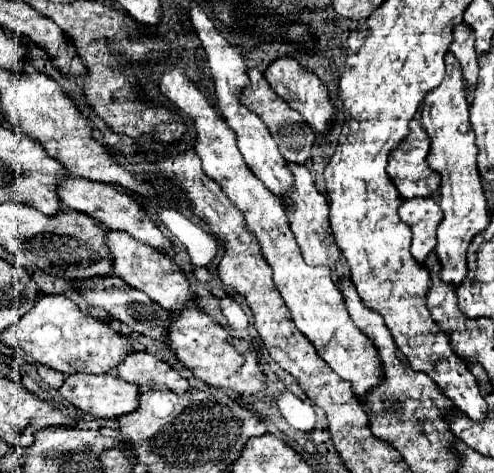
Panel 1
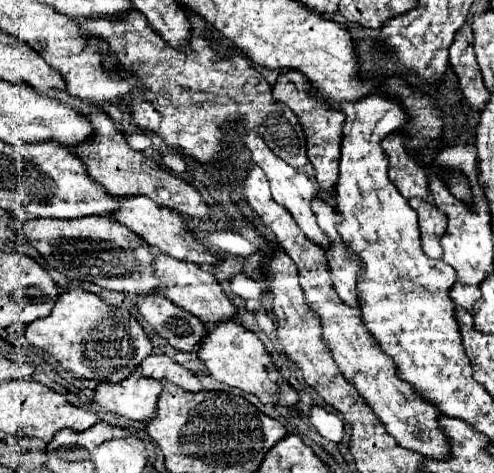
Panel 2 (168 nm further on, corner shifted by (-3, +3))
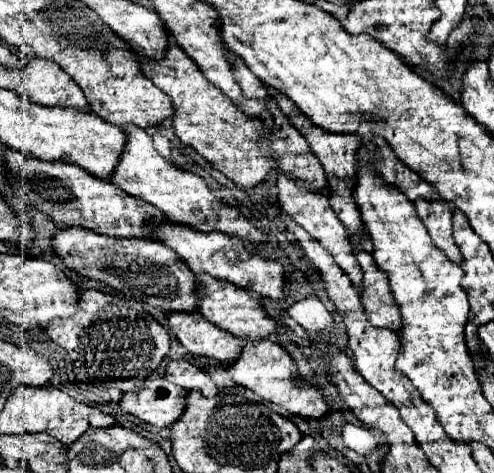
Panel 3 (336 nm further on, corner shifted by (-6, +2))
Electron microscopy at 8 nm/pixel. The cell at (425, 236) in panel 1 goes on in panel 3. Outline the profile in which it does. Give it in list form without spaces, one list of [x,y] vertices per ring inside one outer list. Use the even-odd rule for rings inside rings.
[[[418,198],[416,210],[420,220],[424,222],[432,242],[456,264],[462,262],[462,254],[458,246],[452,242],[452,212],[454,206],[448,206],[444,202],[428,202],[424,198]]]

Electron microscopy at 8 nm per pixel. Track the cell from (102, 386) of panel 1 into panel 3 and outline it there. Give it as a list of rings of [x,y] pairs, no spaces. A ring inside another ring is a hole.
[[[154,376],[154,380],[146,380],[142,390],[126,392],[120,406],[124,412],[156,428],[168,428],[184,412],[184,394],[188,394],[188,390],[182,386]]]

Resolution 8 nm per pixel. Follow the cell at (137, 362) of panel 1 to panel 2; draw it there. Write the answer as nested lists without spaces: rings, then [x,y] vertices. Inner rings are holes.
[[[149,355],[139,367],[139,371],[145,373],[145,377],[153,377],[161,383],[175,383],[185,391],[201,391],[201,383],[195,377],[195,373],[191,373],[189,369],[181,367],[165,355]]]

